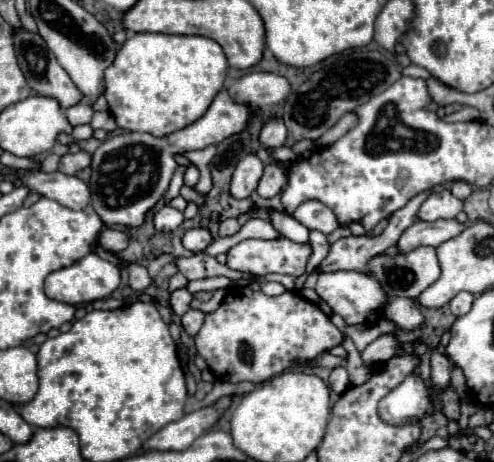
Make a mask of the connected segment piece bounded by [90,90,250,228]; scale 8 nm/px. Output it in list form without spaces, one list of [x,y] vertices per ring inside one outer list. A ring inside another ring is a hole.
[[[222,90],[216,94],[214,102],[202,118],[168,136],[156,138],[146,132],[122,132],[106,138],[92,154],[90,204],[94,206],[104,224],[122,224],[130,228],[142,226],[146,214],[156,206],[156,202],[170,186],[170,180],[176,170],[172,168],[174,156],[192,150],[202,150],[210,144],[220,144],[224,138],[236,134],[236,130],[244,130],[248,114],[250,110],[246,106],[236,106],[236,102],[228,98],[228,92]]]

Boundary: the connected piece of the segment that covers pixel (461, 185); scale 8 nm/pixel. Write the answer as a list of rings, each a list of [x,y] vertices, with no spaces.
[[[454,182],[452,188],[450,188],[450,192],[452,192],[456,198],[466,200],[466,198],[472,194],[472,186],[470,186],[468,182]]]

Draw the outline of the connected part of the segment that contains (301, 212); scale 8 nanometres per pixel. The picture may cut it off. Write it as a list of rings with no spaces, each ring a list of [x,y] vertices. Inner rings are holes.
[[[306,200],[302,202],[294,214],[292,214],[300,224],[304,224],[308,230],[318,230],[322,234],[330,234],[338,228],[336,214],[328,206],[324,206],[320,200]]]

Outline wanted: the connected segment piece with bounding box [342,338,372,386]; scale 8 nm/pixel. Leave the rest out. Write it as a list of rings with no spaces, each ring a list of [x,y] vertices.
[[[344,338],[342,346],[344,346],[346,352],[348,352],[346,370],[348,370],[348,374],[350,374],[350,384],[352,384],[352,386],[362,386],[364,382],[370,380],[372,370],[370,370],[368,366],[364,366],[364,362],[362,362],[362,358],[360,358],[360,352],[356,350],[356,346],[354,346],[354,342],[352,342],[350,338]]]

